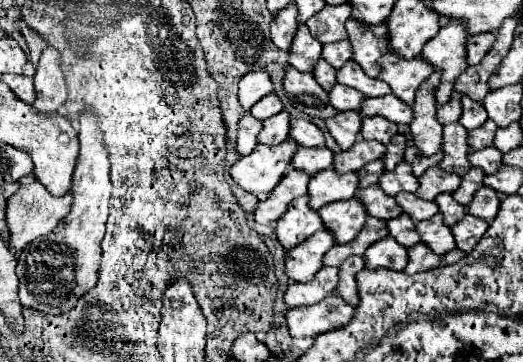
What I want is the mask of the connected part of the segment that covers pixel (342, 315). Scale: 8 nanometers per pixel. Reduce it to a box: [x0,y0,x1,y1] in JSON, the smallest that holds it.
[286,293,354,337]

